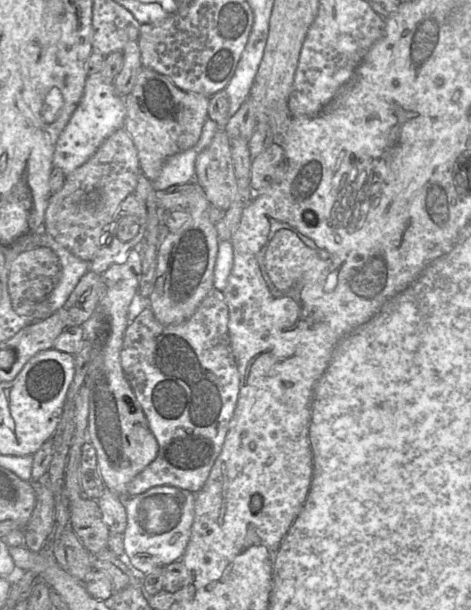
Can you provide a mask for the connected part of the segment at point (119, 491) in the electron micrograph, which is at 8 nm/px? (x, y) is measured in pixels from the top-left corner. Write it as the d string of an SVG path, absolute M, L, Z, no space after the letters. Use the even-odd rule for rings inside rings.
M134 248L124 263L113 264L102 274L105 294L91 317L81 325L90 343L90 362L85 378L89 390L88 442L97 454L105 487L119 497L129 497L127 487L157 456L158 443L148 427L144 412L121 366L121 349L127 326L128 309L139 286L142 272L140 250Z

